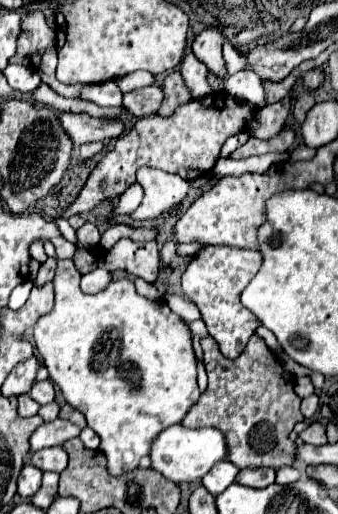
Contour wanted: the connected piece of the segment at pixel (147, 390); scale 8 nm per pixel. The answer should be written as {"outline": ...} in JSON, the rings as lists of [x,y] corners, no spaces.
{"outline":[[[49,241],[43,244],[48,257],[57,259],[57,275],[53,279],[55,307],[31,329],[33,343],[49,369],[49,379],[59,385],[67,403],[79,409],[85,415],[87,425],[101,437],[99,449],[107,459],[107,471],[113,477],[125,475],[139,467],[141,457],[151,453],[153,439],[165,427],[183,421],[201,395],[197,387],[197,357],[193,351],[191,329],[165,301],[153,301],[139,295],[131,279],[111,281],[97,295],[83,293],[79,287],[81,275],[73,261],[61,261]]]}

